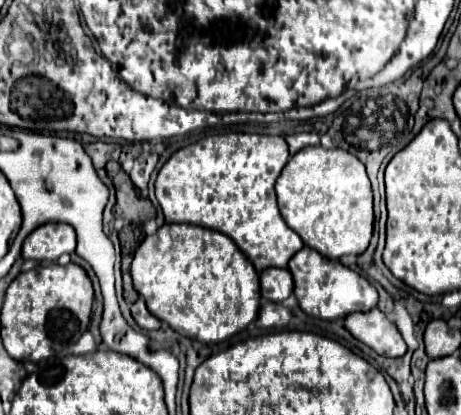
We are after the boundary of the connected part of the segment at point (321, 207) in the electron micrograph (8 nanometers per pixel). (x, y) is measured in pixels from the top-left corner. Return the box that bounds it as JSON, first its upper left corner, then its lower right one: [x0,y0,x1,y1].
[276,146,374,260]

